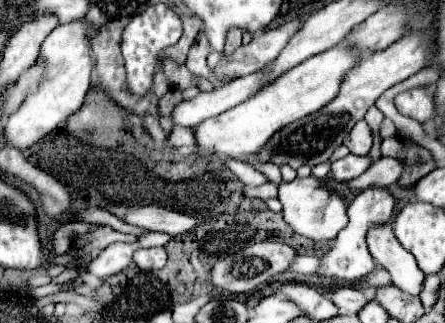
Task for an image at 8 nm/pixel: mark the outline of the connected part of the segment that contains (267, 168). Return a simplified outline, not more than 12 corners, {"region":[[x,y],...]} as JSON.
{"region":[[245,156],[259,172],[277,184],[281,184],[281,172],[271,162],[259,164],[253,156]]}

